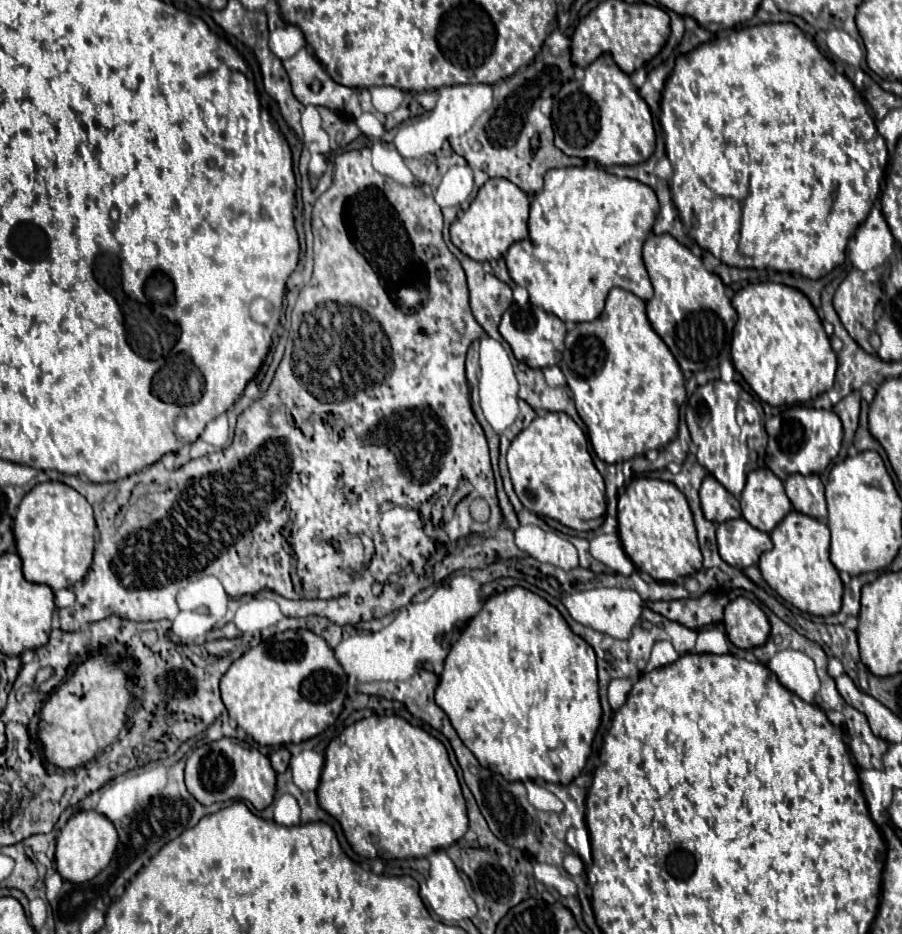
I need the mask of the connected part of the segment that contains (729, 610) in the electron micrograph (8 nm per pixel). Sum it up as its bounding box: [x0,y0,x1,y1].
[724,598,770,648]

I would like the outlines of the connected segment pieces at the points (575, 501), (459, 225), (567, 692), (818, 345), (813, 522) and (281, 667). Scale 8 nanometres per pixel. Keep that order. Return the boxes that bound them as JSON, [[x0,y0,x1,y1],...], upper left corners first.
[[506,412,606,532],[450,178,530,262],[436,586,602,784],[730,282,836,406],[758,510,842,616],[222,630,348,746]]

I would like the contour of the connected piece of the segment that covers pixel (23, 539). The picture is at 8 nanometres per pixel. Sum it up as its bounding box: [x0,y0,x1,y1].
[14,482,96,590]

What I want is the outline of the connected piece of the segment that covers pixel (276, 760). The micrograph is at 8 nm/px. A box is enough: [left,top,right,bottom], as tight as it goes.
[270,748,290,772]

